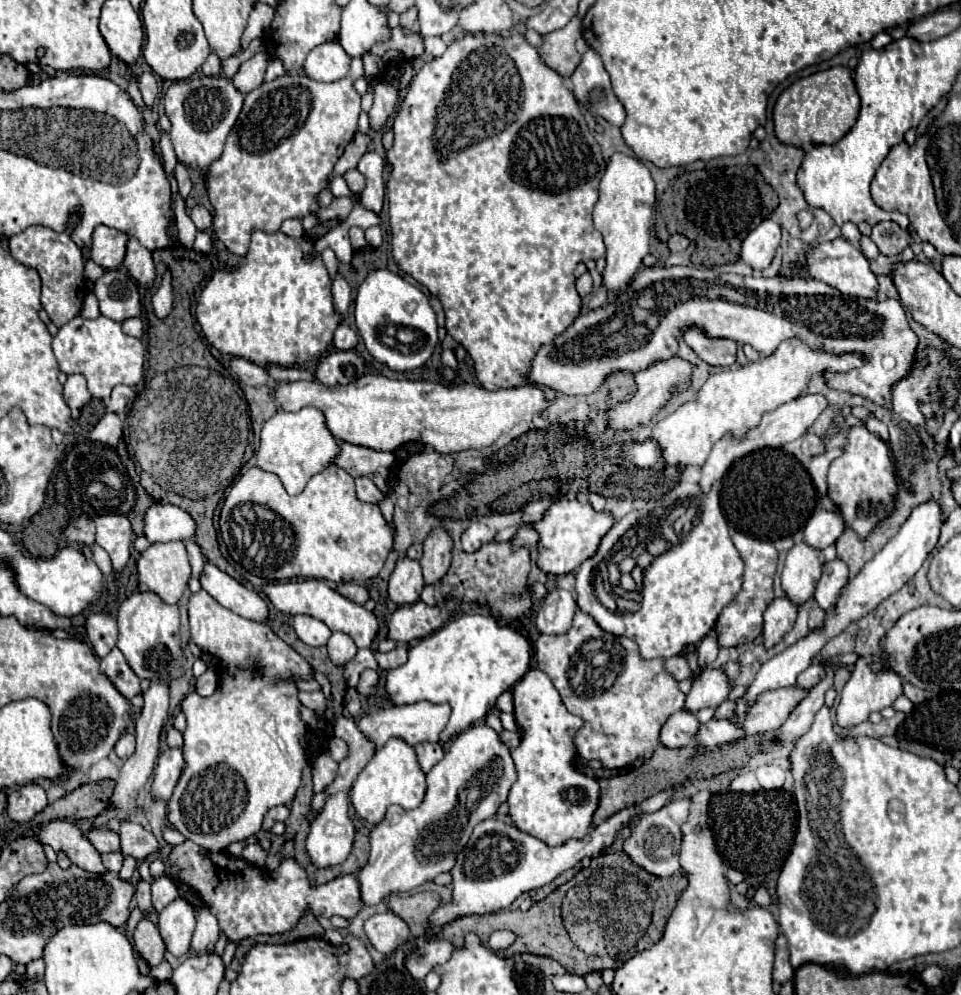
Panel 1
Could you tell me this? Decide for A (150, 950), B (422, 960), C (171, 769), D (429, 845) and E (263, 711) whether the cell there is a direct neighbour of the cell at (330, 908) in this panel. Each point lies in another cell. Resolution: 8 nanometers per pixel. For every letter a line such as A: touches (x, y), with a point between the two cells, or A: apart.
A: apart
B: apart
C: apart
D: touches (360, 889)
E: touches (203, 846)

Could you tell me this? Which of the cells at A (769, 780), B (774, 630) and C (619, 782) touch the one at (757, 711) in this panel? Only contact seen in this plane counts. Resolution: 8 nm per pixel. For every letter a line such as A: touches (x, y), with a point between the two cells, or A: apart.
A: apart
B: apart
C: touches (759, 734)

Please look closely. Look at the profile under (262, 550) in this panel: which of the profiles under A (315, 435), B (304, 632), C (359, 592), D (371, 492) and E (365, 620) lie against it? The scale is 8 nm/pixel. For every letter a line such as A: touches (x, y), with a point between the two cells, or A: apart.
A: touches (282, 483)
B: apart
C: touches (352, 581)
D: touches (359, 498)
E: touches (303, 578)

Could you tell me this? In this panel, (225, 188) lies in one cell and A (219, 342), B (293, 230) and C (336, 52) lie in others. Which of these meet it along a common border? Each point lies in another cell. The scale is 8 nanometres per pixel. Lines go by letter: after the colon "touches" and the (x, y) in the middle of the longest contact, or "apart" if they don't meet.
A: touches (250, 237)
B: touches (288, 219)
C: touches (328, 82)

